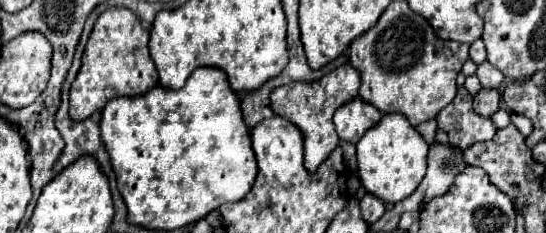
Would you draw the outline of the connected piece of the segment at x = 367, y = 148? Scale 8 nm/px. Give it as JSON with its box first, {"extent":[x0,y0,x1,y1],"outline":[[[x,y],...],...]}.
{"extent":[357,114,429,204],"outline":[[[383,114],[381,122],[367,130],[363,138],[357,142],[357,162],[359,162],[359,178],[367,192],[375,194],[379,200],[397,204],[411,196],[419,182],[425,176],[427,168],[429,144],[425,138],[409,126],[403,114]]]}

